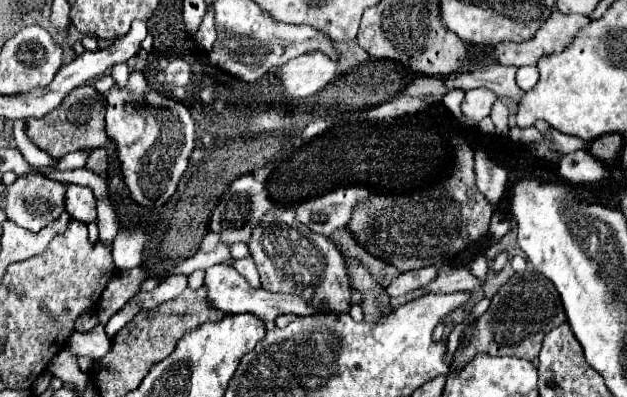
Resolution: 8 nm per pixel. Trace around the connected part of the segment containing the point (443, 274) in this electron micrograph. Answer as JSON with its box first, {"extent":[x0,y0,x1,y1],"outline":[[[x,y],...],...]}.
{"extent":[389,264,481,310],"outline":[[[443,264],[439,268],[437,280],[433,280],[433,284],[427,284],[427,288],[419,288],[417,292],[411,292],[409,296],[399,296],[399,298],[391,298],[389,306],[395,310],[401,304],[407,304],[409,300],[415,300],[419,296],[425,296],[429,292],[459,292],[459,290],[475,290],[481,288],[481,282],[469,272],[467,266],[449,266]]]}

